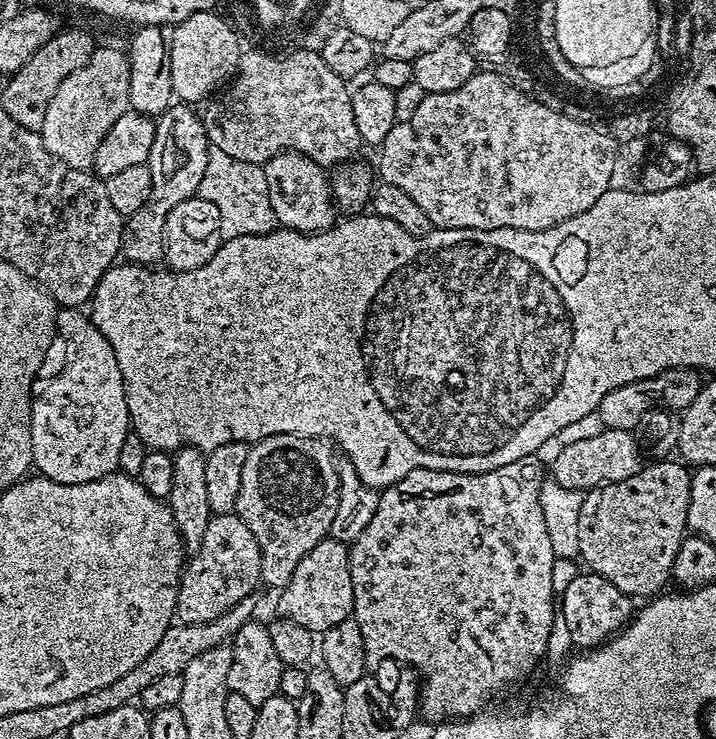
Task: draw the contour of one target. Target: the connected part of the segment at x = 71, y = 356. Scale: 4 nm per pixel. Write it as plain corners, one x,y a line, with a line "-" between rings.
60,308
56,313
58,347
54,352
56,365
52,373
37,376
32,383
32,425
30,453
35,471
59,484
85,484
98,478
113,475
118,469
118,453
128,436
128,407
126,390
122,382
122,370
118,370
118,358
106,342
102,330
94,326
91,315
78,308

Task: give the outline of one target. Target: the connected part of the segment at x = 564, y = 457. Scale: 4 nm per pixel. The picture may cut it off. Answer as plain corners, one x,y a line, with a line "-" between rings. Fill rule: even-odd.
604,428
594,437
561,447
558,452
552,460
551,479
575,492
585,493
591,488
601,488
614,482
623,482
625,478
634,478
634,474
638,474
642,467
642,453
635,435
626,430

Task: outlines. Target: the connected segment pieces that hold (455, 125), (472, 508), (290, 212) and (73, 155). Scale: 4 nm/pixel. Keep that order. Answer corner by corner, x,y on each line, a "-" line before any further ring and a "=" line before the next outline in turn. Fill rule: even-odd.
477,70
470,79
462,82
462,86
458,86
458,90
450,90
446,94
434,94
433,92
425,94
418,110
414,110
414,114
410,114
408,120
397,122
390,130
390,134
386,134
383,144
379,145
379,179
390,186
398,186
398,190
403,190
405,194
410,194
410,198
414,198
414,202
418,202
418,206
426,213
426,218
430,218
433,228
453,228
454,230
509,228
510,230
537,232
538,230
550,230
550,226
558,226
558,222
566,222
566,218
574,218
590,210
590,206
594,206
594,202
598,202
598,198
602,198
602,194
613,187
612,175
616,172
616,151
618,151
616,140
610,138
610,134
602,134
602,130
594,130
594,126
586,122
567,116
565,112
557,110
552,104
542,109
540,101
531,95
528,97
522,89
523,87
512,84
496,71
=
530,455
525,460
510,462
506,466
498,466
489,472
439,472
433,468
416,468
410,474
406,474
406,478
394,482
389,488
385,488
379,493
377,510
375,510
374,516
367,523
362,534
359,534
357,540
352,542
349,547
350,582
354,586
354,606
352,607
351,619
356,621
358,630
362,634
364,651
369,657
377,656
380,660
397,660
400,664
409,664
424,679
424,685
421,683
418,688
418,708
422,716
425,716
428,720
451,722
454,720
463,720
470,716
481,715
487,709
484,707
503,690
504,684
520,684
535,670
536,663
543,658
544,651
547,650
548,643
552,640
552,627
555,624
557,627
558,624
558,594
554,590
553,584
550,583
550,574
554,574
554,562
557,558
550,546
550,533
546,531
546,521
542,515
542,502
540,501
540,488
544,485
546,472
545,469
544,472
540,469
540,464
536,459
535,455
=
280,152
263,164
266,174
266,187
270,190
270,206
274,206
277,225
289,228
295,232
325,232
326,229
337,223
338,212
332,199
332,188
325,169
318,162
306,158
301,152
=
97,47
90,62
74,70
74,74
58,86
54,98
50,98
50,106
46,106
46,122
42,122
39,130
46,150
50,150
54,158
62,158
66,166
91,169
94,153
102,138
106,138
110,126
114,126
114,122
129,111
129,98
130,62
127,51
123,47

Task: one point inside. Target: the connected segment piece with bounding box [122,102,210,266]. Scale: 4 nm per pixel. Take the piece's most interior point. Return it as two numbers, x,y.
178,158

